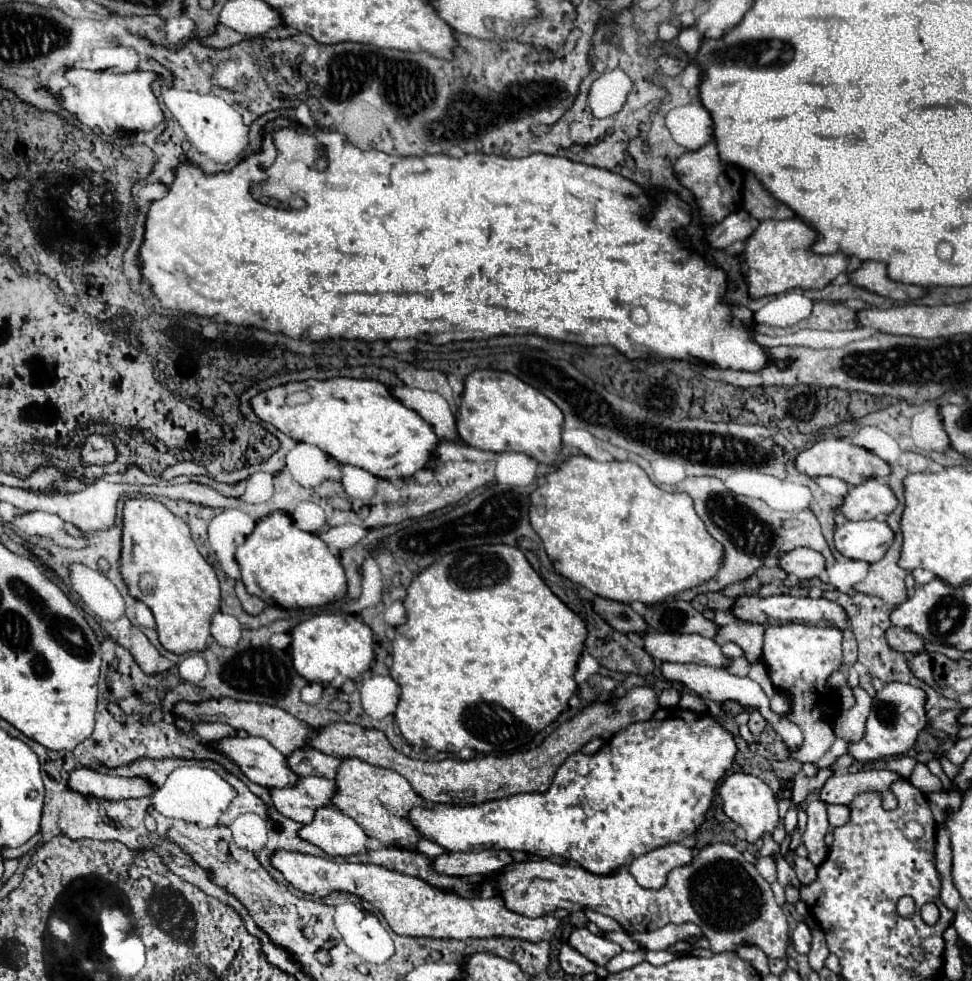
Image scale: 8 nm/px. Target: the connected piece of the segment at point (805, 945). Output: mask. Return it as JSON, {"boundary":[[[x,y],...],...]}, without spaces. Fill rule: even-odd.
{"boundary":[[[800,922],[796,926],[796,930],[792,932],[792,944],[794,944],[798,954],[808,954],[808,950],[810,950],[810,928],[804,922]]]}

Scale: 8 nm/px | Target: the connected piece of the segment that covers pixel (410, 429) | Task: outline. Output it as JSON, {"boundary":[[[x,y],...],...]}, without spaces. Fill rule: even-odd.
{"boundary":[[[330,378],[288,382],[260,392],[250,400],[254,414],[276,426],[286,436],[314,444],[340,464],[352,464],[372,472],[376,478],[398,480],[412,476],[432,460],[438,438],[430,424],[426,424],[414,410],[396,400],[390,390],[376,380],[358,378]],[[296,390],[308,390],[312,396],[308,404],[288,406],[284,398]]]}

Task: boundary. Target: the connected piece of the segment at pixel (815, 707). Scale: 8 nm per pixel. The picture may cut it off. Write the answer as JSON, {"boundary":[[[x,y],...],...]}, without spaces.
{"boundary":[[[806,624],[768,626],[764,632],[762,662],[768,666],[774,688],[790,696],[790,710],[786,716],[804,734],[802,746],[798,746],[796,750],[786,748],[788,756],[798,762],[816,764],[836,740],[832,718],[840,710],[840,700],[838,692],[828,686],[828,676],[842,666],[842,632],[838,628],[818,628]]]}

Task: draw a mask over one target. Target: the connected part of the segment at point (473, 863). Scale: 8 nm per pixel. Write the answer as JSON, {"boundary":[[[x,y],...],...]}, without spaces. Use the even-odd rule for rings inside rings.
{"boundary":[[[482,850],[482,852],[444,852],[432,858],[432,870],[446,876],[470,878],[490,876],[500,872],[512,858],[506,850]]]}

